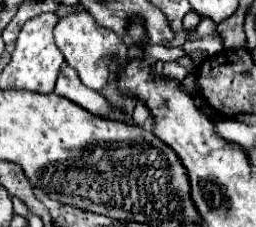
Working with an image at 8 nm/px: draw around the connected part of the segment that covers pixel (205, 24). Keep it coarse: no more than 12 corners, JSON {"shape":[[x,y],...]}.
{"shape":[[202,17],[188,33],[192,39],[218,35],[218,23]]}

